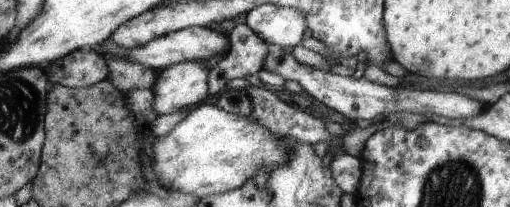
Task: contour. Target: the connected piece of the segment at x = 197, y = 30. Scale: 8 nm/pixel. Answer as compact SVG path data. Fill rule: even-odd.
M190 26L185 30L178 30L173 34L166 34L160 38L153 39L153 41L146 46L125 48L112 42L110 38L102 42L99 46L96 45L96 47L92 47L92 49L96 50L100 55L103 55L105 59L120 58L132 60L133 62L141 63L143 66L159 72L164 68L176 65L180 62L188 60L198 61L210 59L210 57L214 57L215 55L225 55L229 50L230 44L231 41L229 37L225 37L222 33L216 32L208 26Z

